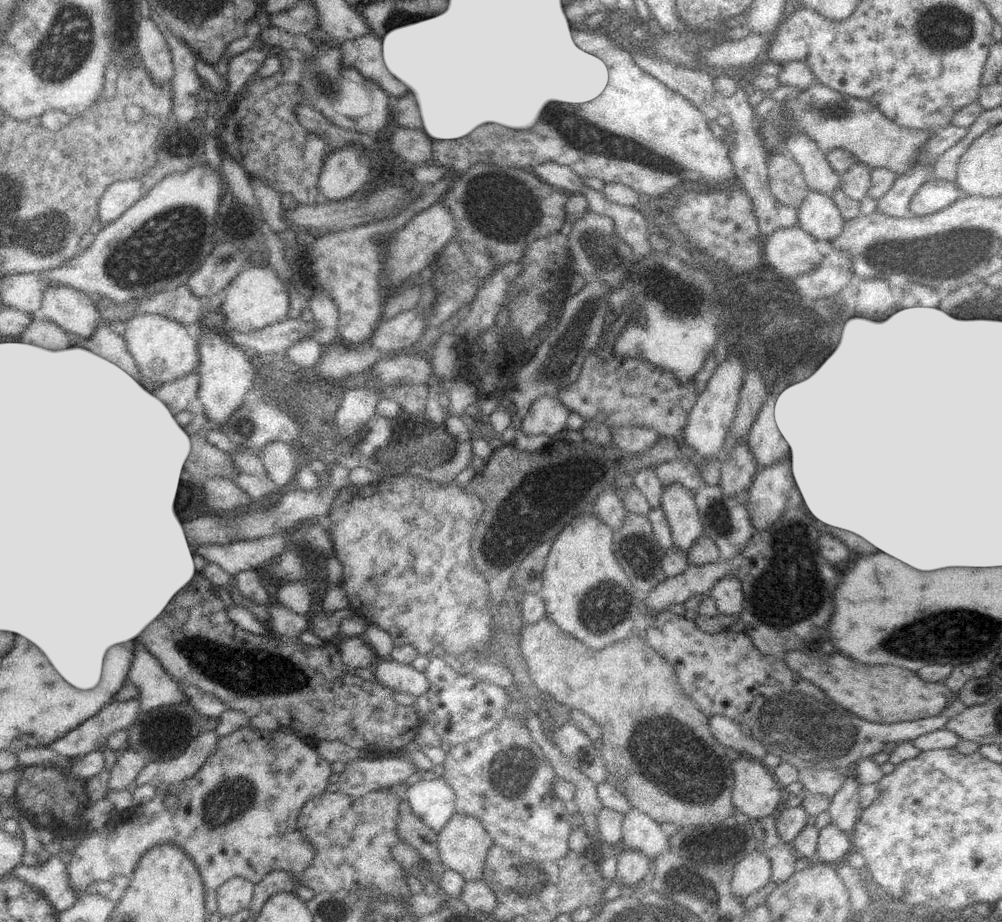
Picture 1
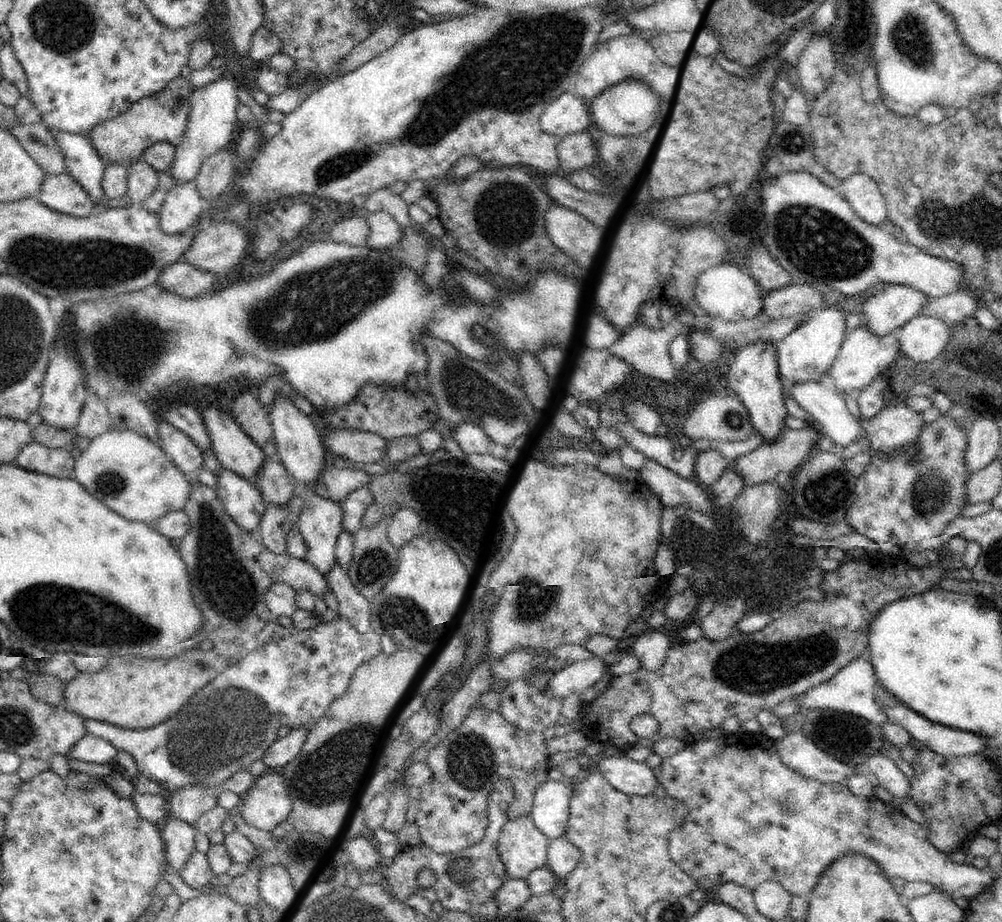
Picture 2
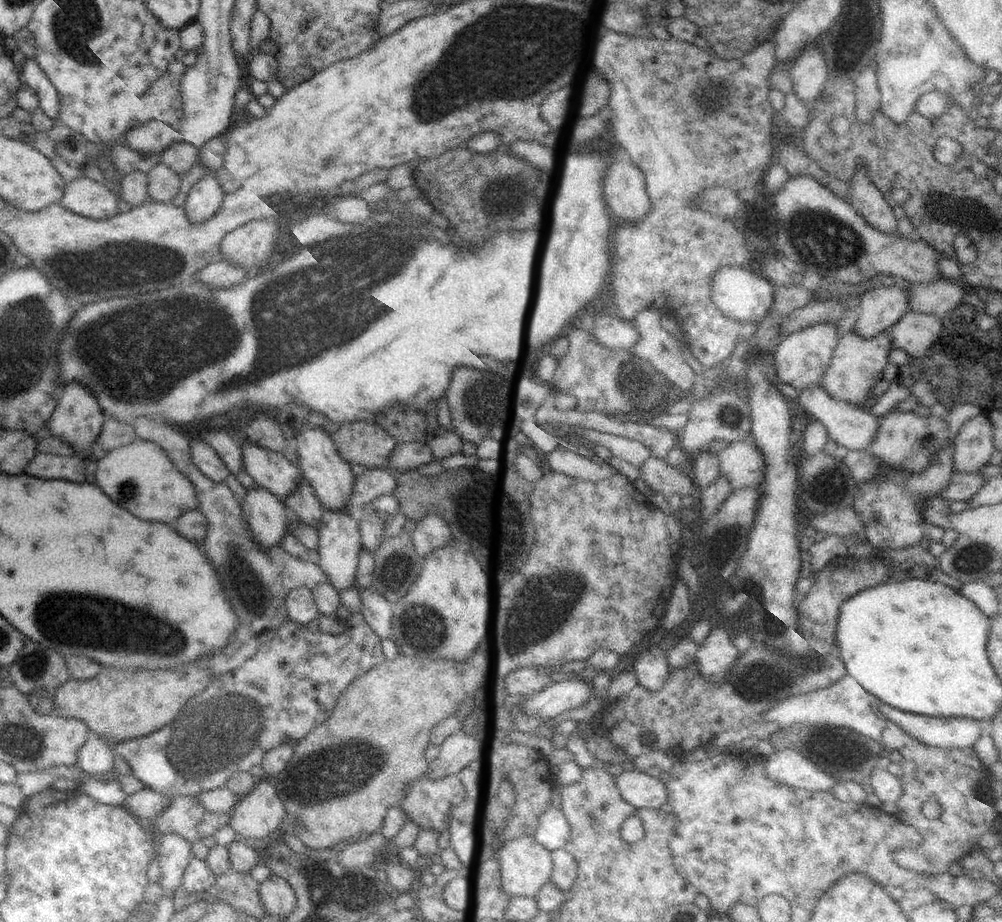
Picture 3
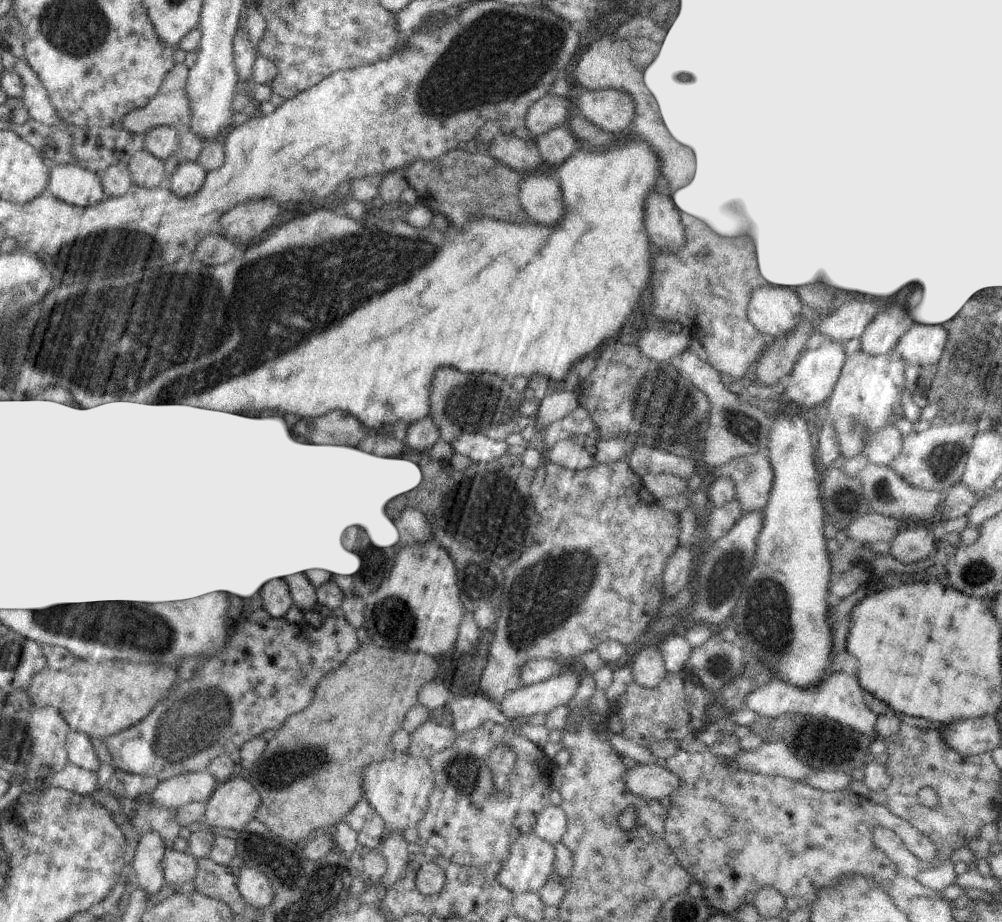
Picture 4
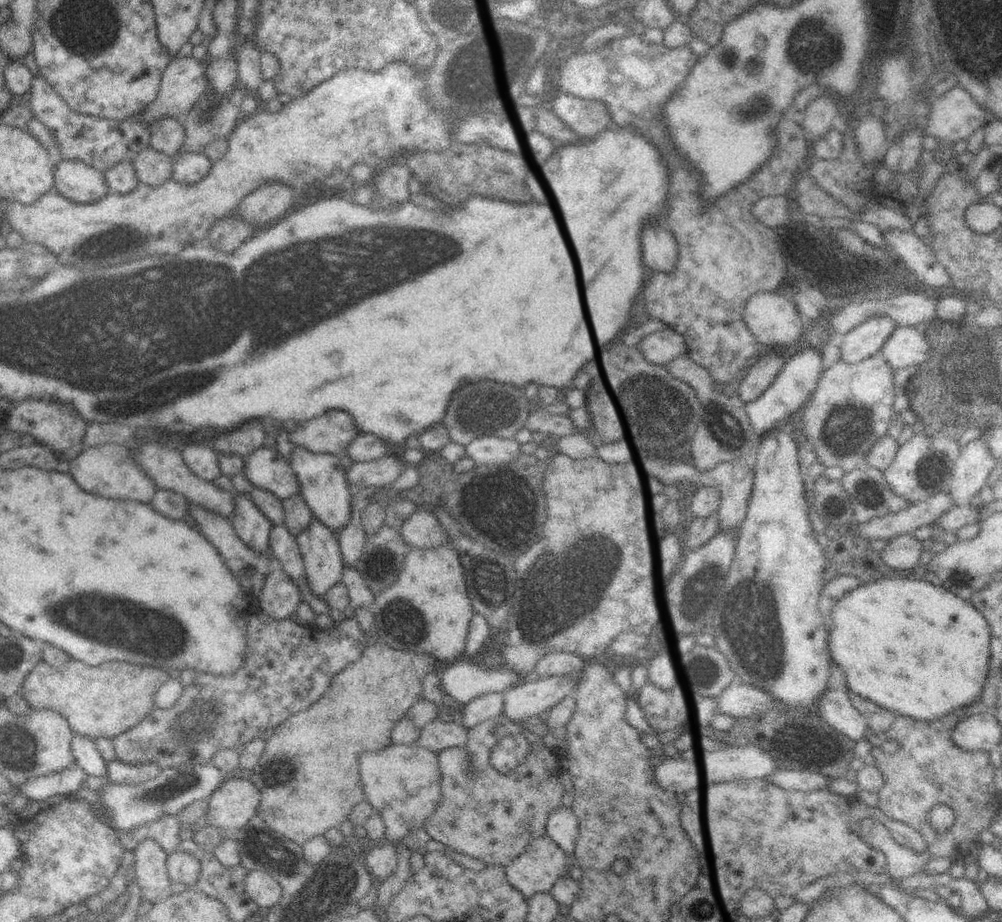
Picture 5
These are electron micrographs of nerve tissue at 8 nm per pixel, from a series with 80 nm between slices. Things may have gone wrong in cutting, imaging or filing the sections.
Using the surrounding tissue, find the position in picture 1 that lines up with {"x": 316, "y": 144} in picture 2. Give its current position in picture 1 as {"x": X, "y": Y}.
{"x": 690, "y": 145}

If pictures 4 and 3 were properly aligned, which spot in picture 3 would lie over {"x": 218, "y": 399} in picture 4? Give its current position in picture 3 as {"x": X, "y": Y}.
{"x": 236, "y": 409}

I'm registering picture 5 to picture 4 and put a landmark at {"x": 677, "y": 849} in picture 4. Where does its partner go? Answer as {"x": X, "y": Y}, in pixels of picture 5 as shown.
{"x": 691, "y": 845}

